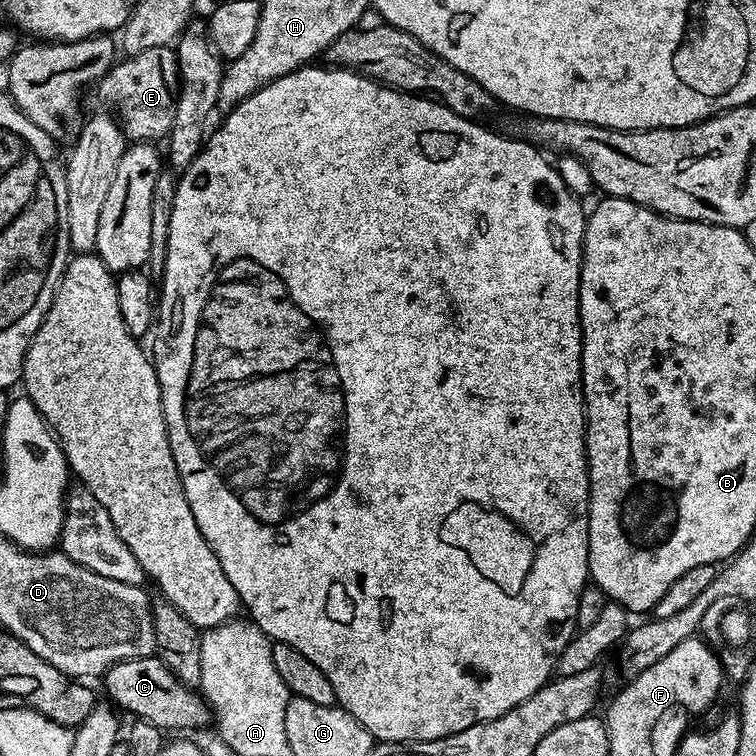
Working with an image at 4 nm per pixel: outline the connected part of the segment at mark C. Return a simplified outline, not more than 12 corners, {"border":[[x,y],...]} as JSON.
{"border":[[159,655],[104,673],[121,713],[161,730],[204,728],[213,710]]}

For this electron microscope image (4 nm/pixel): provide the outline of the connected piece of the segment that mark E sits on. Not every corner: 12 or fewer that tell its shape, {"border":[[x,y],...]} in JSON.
{"border":[[171,47],[113,64],[100,96],[132,142],[174,122],[180,67]]}

